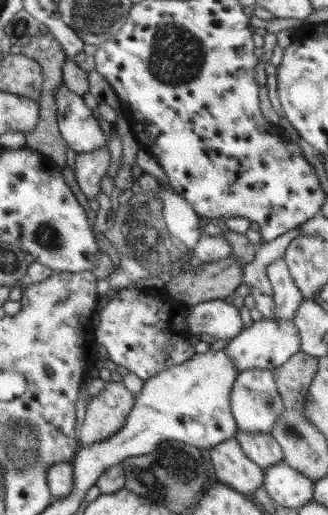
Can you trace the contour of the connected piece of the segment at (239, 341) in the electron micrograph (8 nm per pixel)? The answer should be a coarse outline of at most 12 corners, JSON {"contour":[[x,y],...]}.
{"contour":[[261,319],[225,347],[238,374],[300,351],[290,320]]}

